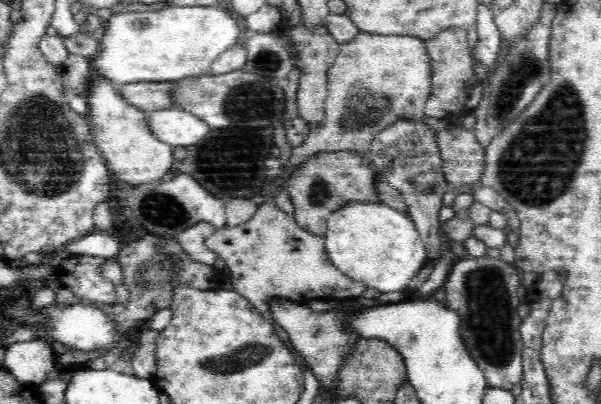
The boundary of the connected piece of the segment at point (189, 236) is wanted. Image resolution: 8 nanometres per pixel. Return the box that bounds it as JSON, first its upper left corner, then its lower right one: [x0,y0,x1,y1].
[176,222,218,265]

